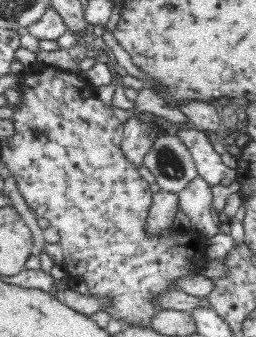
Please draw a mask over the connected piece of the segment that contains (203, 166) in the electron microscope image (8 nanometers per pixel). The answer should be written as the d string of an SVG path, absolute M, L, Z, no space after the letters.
M178 131L176 135L186 144L195 161L199 176L211 186L228 177L237 179L237 170L228 168L214 150L214 146L204 131Z

